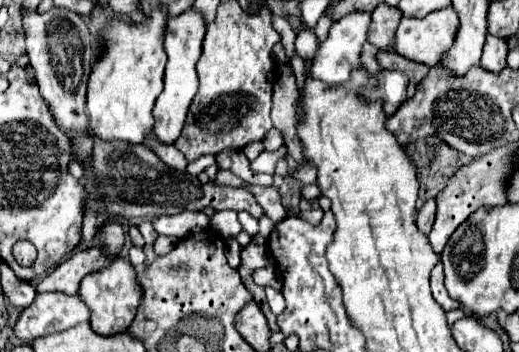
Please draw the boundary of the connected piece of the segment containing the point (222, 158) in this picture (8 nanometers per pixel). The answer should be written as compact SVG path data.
M224 149L215 157L221 169L233 172L238 177L242 177L246 183L250 183L250 185L270 185L272 183L272 175L254 173L250 169L250 161L240 149Z

